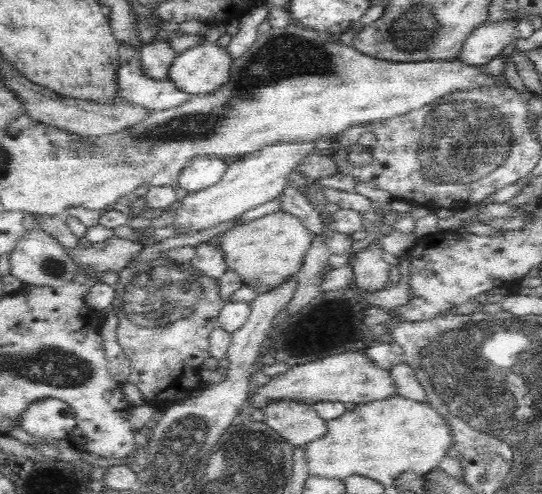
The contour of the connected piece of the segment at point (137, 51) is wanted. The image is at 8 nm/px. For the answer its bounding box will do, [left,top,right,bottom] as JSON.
[115,42,193,112]

